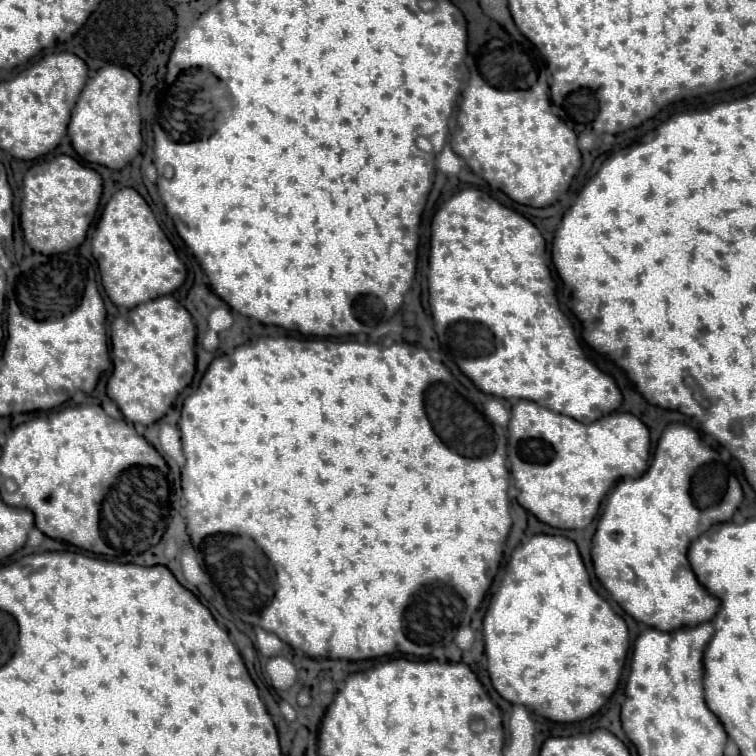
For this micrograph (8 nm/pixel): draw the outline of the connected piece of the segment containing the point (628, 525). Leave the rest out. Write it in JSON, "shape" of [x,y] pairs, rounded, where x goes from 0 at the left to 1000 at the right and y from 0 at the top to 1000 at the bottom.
{"shape":[[[885,561],[872,579],[861,619],[848,632],[816,638],[803,659],[782,725],[790,765],[829,812],[869,833],[943,820],[954,796],[917,759],[909,725],[946,690],[967,688],[980,661],[980,640],[954,601],[933,590],[919,566]]]}

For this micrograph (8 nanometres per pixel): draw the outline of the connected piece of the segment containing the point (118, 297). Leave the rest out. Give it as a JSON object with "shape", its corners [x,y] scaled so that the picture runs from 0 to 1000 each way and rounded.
{"shape":[[[176,249],[157,251],[136,275],[123,310],[123,339],[131,347],[142,392],[149,402],[165,407],[226,389],[247,368],[247,354],[218,315],[202,278]]]}

